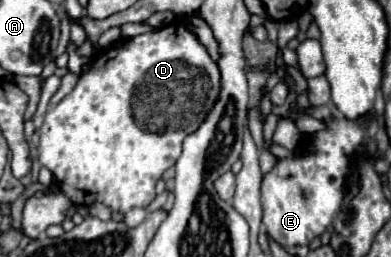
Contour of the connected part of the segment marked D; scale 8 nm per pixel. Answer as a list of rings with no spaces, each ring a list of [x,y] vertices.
[[[177,20],[177,22],[171,22],[171,24],[163,26],[163,28],[157,28],[157,30],[139,34],[139,36],[133,36],[129,40],[123,40],[119,44],[113,44],[113,46],[101,50],[95,58],[91,58],[89,70],[79,76],[79,82],[73,88],[73,92],[67,94],[51,112],[45,114],[43,124],[37,130],[39,132],[39,164],[53,172],[55,184],[59,186],[59,190],[65,196],[69,196],[69,200],[73,200],[75,206],[91,206],[91,204],[101,202],[107,208],[111,208],[113,220],[123,222],[125,214],[129,210],[133,210],[133,208],[147,208],[155,200],[155,196],[157,196],[155,194],[157,182],[161,180],[161,176],[163,176],[163,172],[167,168],[175,166],[177,158],[181,156],[181,144],[183,144],[185,136],[189,136],[189,132],[195,132],[205,122],[205,116],[211,112],[213,104],[217,102],[219,92],[221,92],[221,72],[217,68],[217,62],[209,56],[207,48],[199,42],[195,32],[189,30],[187,22],[179,22]]]

